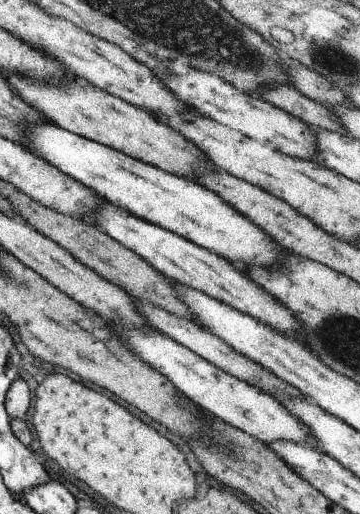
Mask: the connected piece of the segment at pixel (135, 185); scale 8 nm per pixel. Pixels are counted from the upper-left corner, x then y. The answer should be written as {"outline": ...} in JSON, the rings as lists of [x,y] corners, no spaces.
{"outline":[[[40,123],[38,126],[29,126],[28,129],[27,143],[24,145],[26,149],[72,179],[83,183],[108,203],[126,209],[134,217],[170,231],[235,266],[272,267],[284,261],[287,250],[276,245],[268,235],[264,235],[264,231],[244,219],[218,195],[192,179],[170,175],[160,168],[87,140],[56,124]]]}

